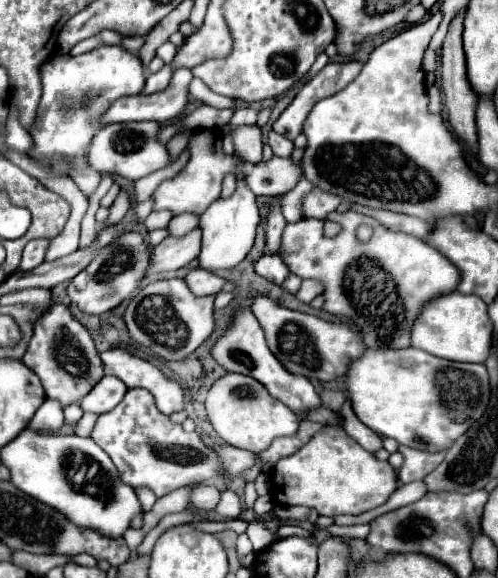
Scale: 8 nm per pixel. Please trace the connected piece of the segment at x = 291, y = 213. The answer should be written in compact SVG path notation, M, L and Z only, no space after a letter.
M301 179L295 189L291 189L289 193L283 195L283 217L287 219L287 223L293 223L297 217L305 217L303 213L303 197L313 189L313 185L307 179Z

